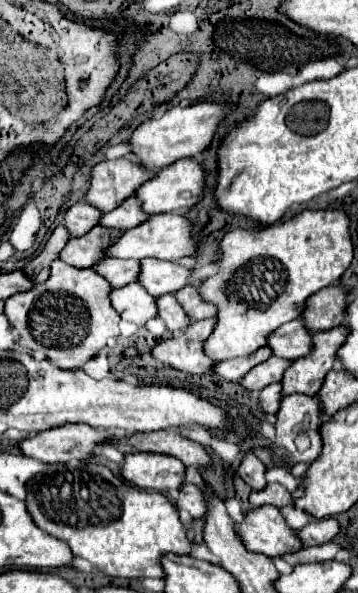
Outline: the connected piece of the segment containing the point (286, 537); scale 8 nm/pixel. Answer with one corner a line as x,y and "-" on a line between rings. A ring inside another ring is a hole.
258,506
246,512
244,520
236,524
236,534
250,552
270,558
302,548
302,542
288,528
276,506

